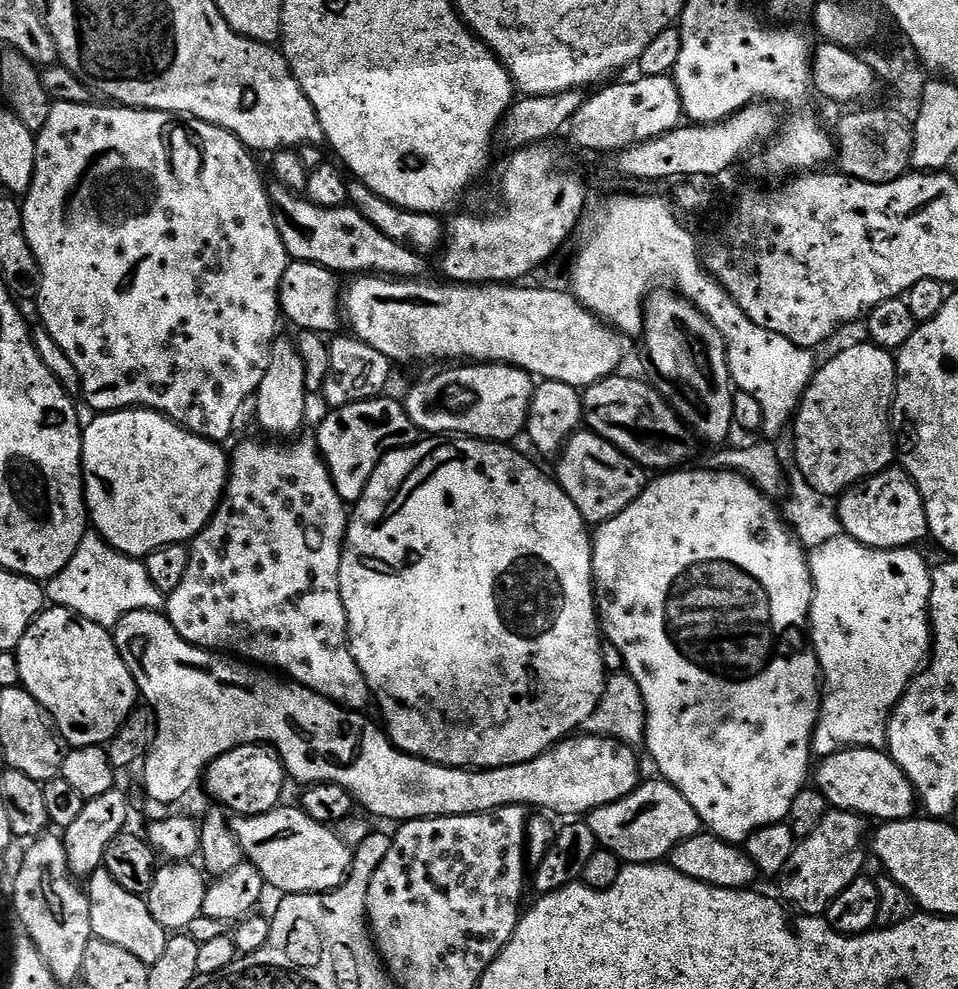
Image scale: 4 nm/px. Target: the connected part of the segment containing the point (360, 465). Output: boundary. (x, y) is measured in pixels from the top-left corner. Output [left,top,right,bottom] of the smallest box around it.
[314,394,418,505]

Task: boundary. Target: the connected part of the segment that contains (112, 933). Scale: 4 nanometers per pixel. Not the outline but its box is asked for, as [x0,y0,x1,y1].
[86,866,170,966]

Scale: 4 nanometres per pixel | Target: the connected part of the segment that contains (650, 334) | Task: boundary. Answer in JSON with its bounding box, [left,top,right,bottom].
[644,286,734,446]

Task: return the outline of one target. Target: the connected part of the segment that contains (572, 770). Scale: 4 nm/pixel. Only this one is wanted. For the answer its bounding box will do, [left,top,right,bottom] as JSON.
[114,610,642,822]

